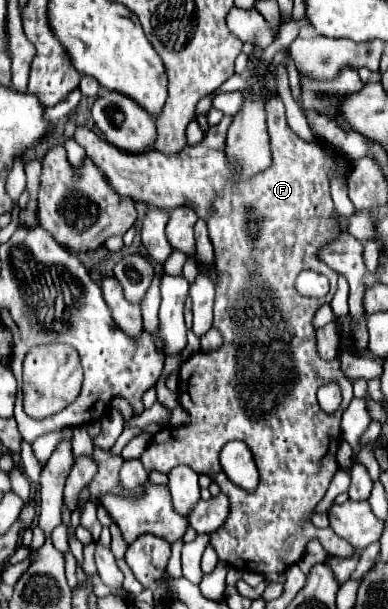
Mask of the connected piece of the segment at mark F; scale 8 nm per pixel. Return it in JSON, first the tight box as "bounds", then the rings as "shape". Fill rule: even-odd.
{"bounds":[76,98,354,574],"shape":[[[272,98],[266,106],[266,112],[274,162],[256,178],[238,184],[230,182],[232,168],[226,164],[224,156],[224,140],[232,116],[224,116],[216,126],[210,126],[206,138],[200,144],[184,146],[180,154],[160,154],[158,150],[154,150],[148,154],[128,156],[82,126],[78,126],[76,130],[76,142],[86,148],[88,156],[104,172],[110,186],[118,194],[157,208],[189,206],[208,226],[208,234],[216,252],[219,279],[215,287],[214,326],[224,334],[224,344],[216,352],[198,352],[190,356],[180,368],[178,398],[182,408],[190,414],[192,422],[190,426],[158,430],[152,436],[146,452],[142,454],[142,464],[148,472],[158,470],[164,474],[168,474],[178,464],[186,464],[194,472],[210,476],[220,486],[222,494],[226,494],[230,500],[228,520],[210,536],[210,544],[214,546],[218,560],[226,562],[232,568],[238,568],[240,572],[280,574],[302,558],[306,544],[312,538],[318,538],[326,552],[332,556],[348,558],[354,554],[354,548],[340,536],[336,536],[330,528],[320,530],[310,524],[310,514],[324,498],[332,476],[338,472],[336,452],[340,444],[340,416],[354,398],[352,384],[342,374],[340,362],[322,362],[322,358],[316,354],[316,334],[312,328],[314,312],[324,302],[328,304],[332,300],[338,282],[338,274],[316,258],[316,252],[326,246],[328,240],[338,238],[336,224],[330,218],[334,212],[334,204],[330,198],[328,172],[346,174],[348,162],[336,156],[326,146],[300,140],[286,124],[284,104],[280,98]],[[302,270],[320,272],[330,280],[330,292],[326,294],[326,298],[317,300],[298,296],[298,292],[294,290],[294,280]],[[328,382],[336,382],[342,390],[342,402],[334,414],[326,414],[316,400],[318,388]],[[230,440],[246,442],[254,454],[254,462],[260,472],[260,484],[254,492],[246,492],[232,484],[220,466],[220,450]]]}

